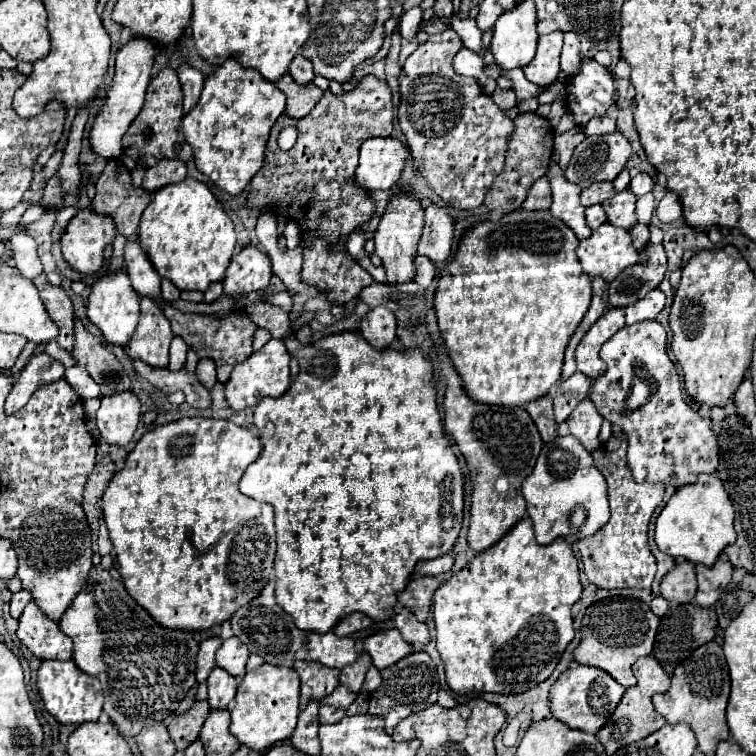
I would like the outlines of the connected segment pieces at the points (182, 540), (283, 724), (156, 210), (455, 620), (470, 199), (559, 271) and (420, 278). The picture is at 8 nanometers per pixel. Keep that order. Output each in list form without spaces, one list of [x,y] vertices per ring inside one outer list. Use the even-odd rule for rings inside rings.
[[[182,418],[182,420],[170,422],[170,424],[156,426],[154,430],[146,432],[138,440],[134,450],[128,452],[124,468],[112,476],[108,488],[104,490],[102,514],[104,514],[104,522],[108,526],[108,532],[110,532],[112,546],[114,546],[114,550],[112,550],[114,566],[120,572],[128,594],[132,594],[132,598],[136,602],[140,602],[140,606],[144,606],[152,614],[152,618],[156,618],[156,622],[160,622],[162,626],[180,628],[180,630],[202,630],[202,628],[210,628],[214,624],[222,624],[240,606],[248,604],[254,596],[258,596],[260,590],[264,588],[266,580],[270,578],[272,566],[274,566],[274,550],[276,550],[272,506],[266,502],[248,498],[238,490],[238,482],[240,482],[244,470],[250,466],[250,462],[254,462],[260,456],[260,452],[262,452],[262,444],[260,444],[258,434],[254,434],[242,426],[236,426],[236,424],[224,422],[224,420],[214,420],[214,418]]]
[[[262,664],[260,668],[246,672],[238,686],[236,704],[232,708],[230,732],[238,738],[240,744],[264,752],[266,748],[292,736],[298,718],[298,700],[300,700],[300,676],[294,668],[282,668],[272,664]]]
[[[186,178],[156,190],[154,200],[142,214],[138,240],[162,278],[172,280],[180,290],[204,292],[212,282],[224,280],[236,246],[236,232],[210,188],[204,182]]]
[[[528,516],[522,518],[510,532],[504,534],[504,538],[484,552],[478,552],[468,566],[450,576],[434,592],[432,614],[436,626],[436,648],[446,670],[448,686],[458,694],[520,694],[544,682],[556,668],[568,642],[574,638],[570,608],[580,594],[580,570],[572,546],[564,538],[556,538],[548,546],[538,544],[534,538],[532,520]]]
[[[446,30],[430,36],[406,58],[404,68],[398,76],[402,96],[398,106],[398,122],[412,152],[414,174],[422,176],[448,206],[458,210],[474,210],[484,202],[488,188],[504,170],[514,122],[494,104],[492,98],[482,92],[476,78],[466,78],[452,70],[452,58],[460,50],[460,46],[460,36],[454,30]]]
[[[514,210],[510,214],[504,214],[498,222],[482,222],[474,226],[472,230],[466,232],[466,236],[460,242],[460,248],[450,261],[448,275],[441,276],[436,290],[436,318],[438,318],[438,328],[444,338],[448,356],[456,368],[456,372],[462,378],[462,388],[468,394],[468,398],[484,404],[504,404],[504,406],[524,406],[540,396],[546,396],[550,388],[560,380],[562,374],[562,362],[564,362],[564,350],[568,340],[572,338],[578,322],[582,322],[588,306],[590,306],[590,296],[592,296],[592,286],[590,286],[590,276],[582,270],[580,260],[576,258],[576,246],[578,246],[576,234],[558,218],[552,218],[548,210]]]
[[[416,256],[414,264],[416,264],[416,278],[414,280],[422,288],[428,288],[430,282],[434,280],[434,276],[436,276],[436,264],[430,258],[424,258],[424,256]]]

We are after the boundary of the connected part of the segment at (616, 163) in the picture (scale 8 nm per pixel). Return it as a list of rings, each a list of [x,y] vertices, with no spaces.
[[[614,130],[604,136],[586,136],[572,152],[564,176],[580,188],[600,180],[614,180],[630,158],[630,140]]]

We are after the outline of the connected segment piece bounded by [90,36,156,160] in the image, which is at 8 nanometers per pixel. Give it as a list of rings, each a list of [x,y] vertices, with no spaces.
[[[134,36],[130,38],[116,54],[116,74],[112,80],[110,90],[106,92],[106,104],[102,112],[98,114],[92,132],[90,132],[90,142],[94,152],[98,152],[104,158],[118,158],[122,154],[122,144],[120,138],[128,130],[130,122],[136,118],[144,104],[144,94],[150,82],[150,72],[156,56],[156,44],[144,36]]]

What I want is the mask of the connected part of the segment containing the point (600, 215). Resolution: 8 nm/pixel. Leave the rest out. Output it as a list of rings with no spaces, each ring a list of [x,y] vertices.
[[[592,204],[590,208],[586,208],[586,224],[594,230],[598,224],[604,224],[606,220],[606,214],[602,210],[600,204]]]

